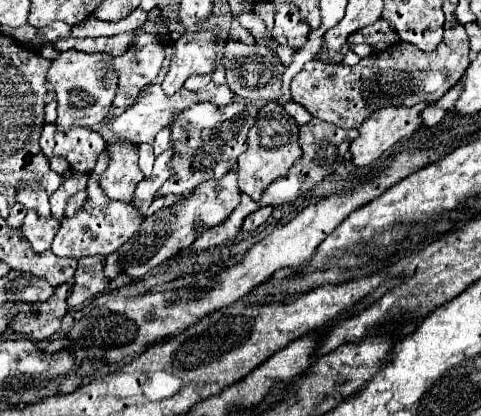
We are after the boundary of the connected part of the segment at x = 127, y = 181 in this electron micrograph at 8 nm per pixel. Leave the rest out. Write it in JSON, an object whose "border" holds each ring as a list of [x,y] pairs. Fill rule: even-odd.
{"border":[[[117,141],[107,145],[107,151],[111,153],[111,161],[99,175],[99,185],[109,199],[131,203],[131,193],[143,179],[143,173],[137,167],[137,145]]]}

